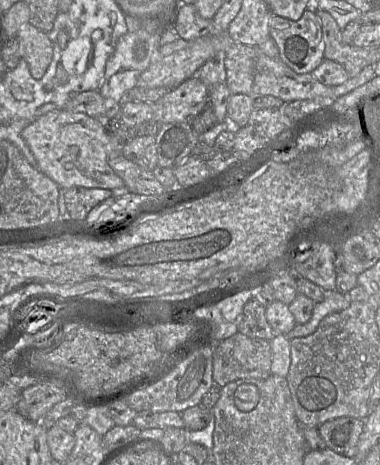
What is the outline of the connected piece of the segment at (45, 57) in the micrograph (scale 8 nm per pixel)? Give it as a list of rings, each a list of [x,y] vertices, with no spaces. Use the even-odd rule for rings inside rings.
[[[29,22],[19,28],[16,37],[20,45],[20,58],[29,66],[35,79],[41,79],[53,57],[52,42],[47,34]]]

